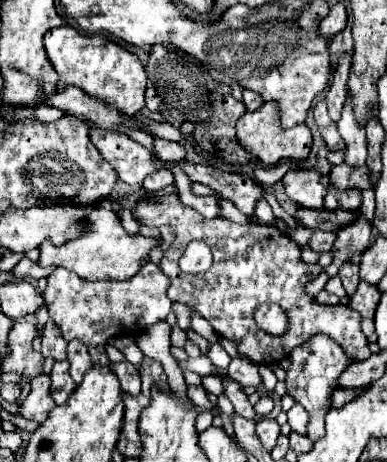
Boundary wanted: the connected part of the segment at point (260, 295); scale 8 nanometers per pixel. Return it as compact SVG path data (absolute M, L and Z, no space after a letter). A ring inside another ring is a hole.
M173 194L155 196L153 200L149 196L139 196L131 212L139 224L165 222L173 228L175 240L159 264L165 276L171 278L169 298L197 310L217 334L223 334L227 340L237 342L239 352L245 354L251 362L279 362L281 358L289 356L295 346L301 346L309 336L319 332L329 334L355 360L367 360L371 356L369 342L361 332L361 314L343 304L319 308L315 298L305 292L305 286L321 274L321 266L303 264L299 260L301 246L297 246L277 226L263 226L255 222L233 224L225 218L205 220L195 210L185 208ZM191 240L203 240L213 252L213 266L199 276L183 274L177 264ZM261 302L271 302L279 304L283 310L293 310L293 328L283 338L273 338L257 328L253 312Z

